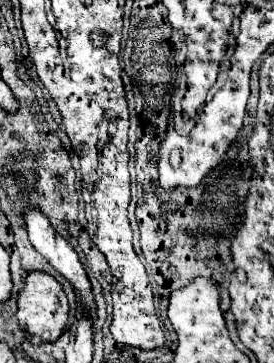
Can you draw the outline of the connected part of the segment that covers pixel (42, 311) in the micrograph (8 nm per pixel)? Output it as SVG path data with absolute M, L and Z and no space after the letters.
M31 271L25 279L25 289L19 293L17 299L17 319L19 325L27 329L27 333L41 337L41 341L57 341L59 335L65 331L67 321L69 321L69 301L63 291L63 285L55 281L53 275L45 271Z

